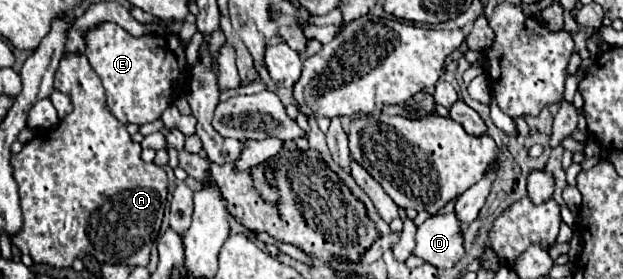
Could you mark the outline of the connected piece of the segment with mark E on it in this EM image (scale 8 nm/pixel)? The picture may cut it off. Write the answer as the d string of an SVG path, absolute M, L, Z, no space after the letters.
M102 24L100 28L88 32L86 36L86 58L94 72L102 78L104 90L106 90L106 102L108 110L122 122L122 124L146 124L152 122L168 108L168 104L174 102L176 92L184 90L184 78L188 74L186 68L186 56L184 56L184 44L176 36L140 36L134 38L128 32L124 32L116 24Z

